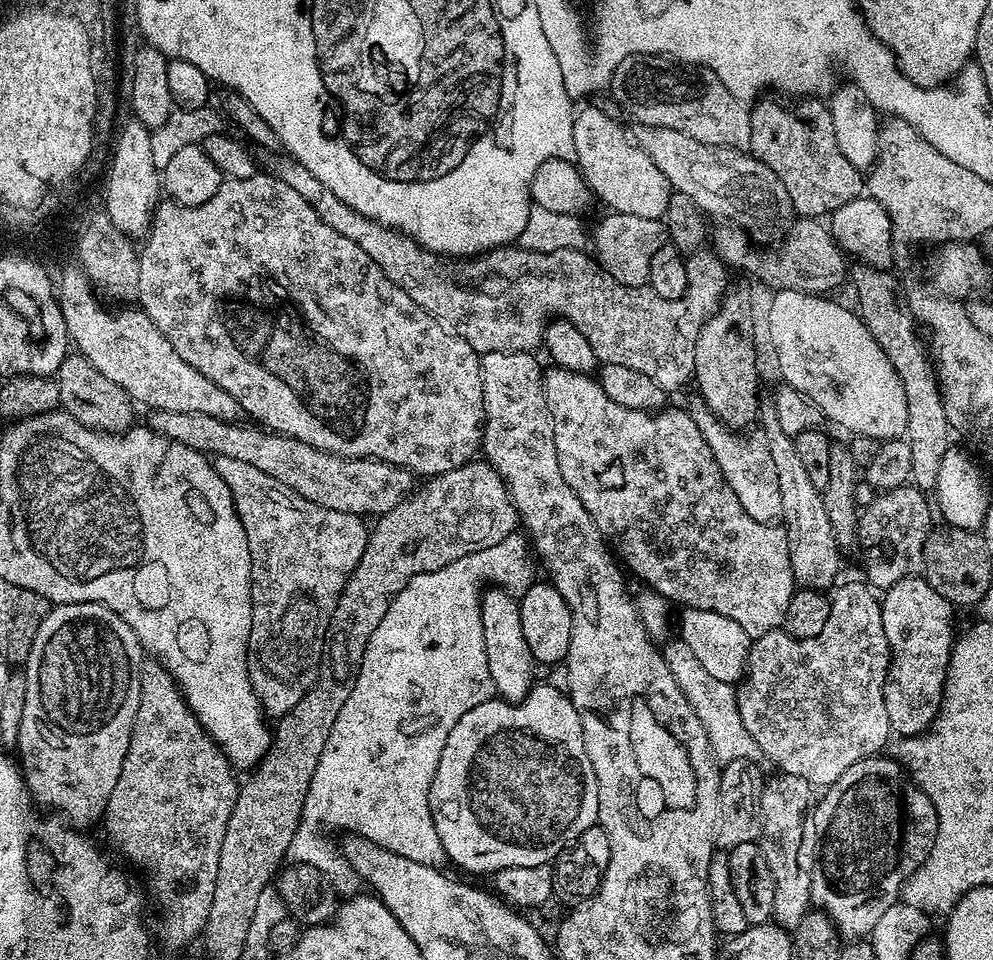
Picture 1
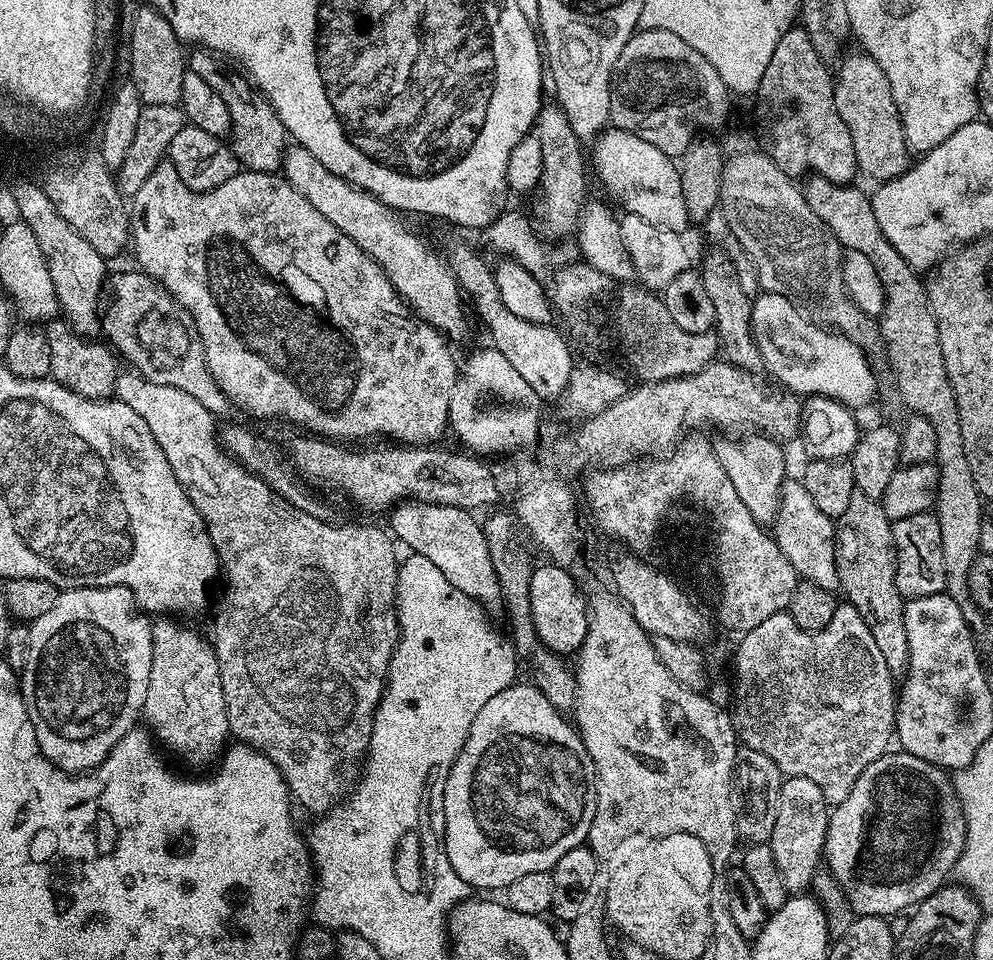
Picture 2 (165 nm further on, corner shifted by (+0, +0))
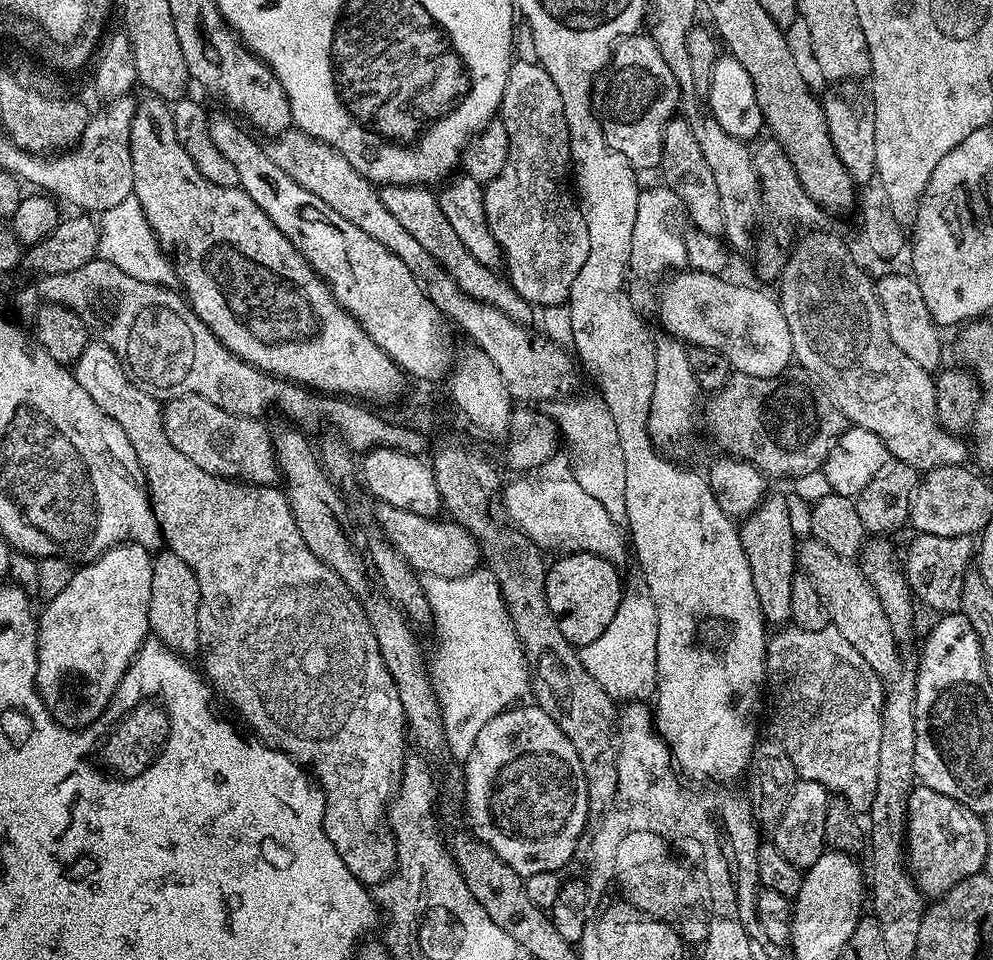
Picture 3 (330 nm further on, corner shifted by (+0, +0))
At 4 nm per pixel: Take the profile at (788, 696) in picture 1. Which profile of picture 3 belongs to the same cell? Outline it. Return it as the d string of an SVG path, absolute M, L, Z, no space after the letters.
M784 626L773 631L768 638L764 675L767 695L768 692L772 695L769 733L786 750L790 762L794 762L797 777L818 782L829 793L840 796L857 814L871 813L878 782L878 746L882 743L880 711L886 693L880 677L866 666L862 654L831 626L805 632L795 626Z

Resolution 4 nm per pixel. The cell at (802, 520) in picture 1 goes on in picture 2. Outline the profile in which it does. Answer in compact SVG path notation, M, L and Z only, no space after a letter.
M712 252L705 258L704 265L699 265L698 271L706 286L706 294L714 306L715 333L718 335L719 343L724 348L728 347L728 363L753 374L759 373L764 368L764 359L756 345L756 337L752 335L752 300L747 290L740 285L735 262L720 252Z

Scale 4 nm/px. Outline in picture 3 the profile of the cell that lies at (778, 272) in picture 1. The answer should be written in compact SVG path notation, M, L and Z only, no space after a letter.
M900 270L875 281L876 297L882 306L882 314L886 318L886 330L890 330L890 338L894 338L894 346L906 354L922 370L935 373L940 364L941 329L930 318L930 310L926 310L926 298L922 298L922 290L918 290L918 282L908 274L903 276Z

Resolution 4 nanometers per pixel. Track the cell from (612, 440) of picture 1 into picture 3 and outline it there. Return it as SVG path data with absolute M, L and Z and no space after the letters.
M386 184L379 189L382 198L382 206L398 218L398 223L415 238L420 245L426 249L426 254L430 254L436 259L437 265L451 276L453 282L459 286L470 298L485 300L486 303L494 305L506 318L514 322L528 326L533 322L532 312L534 306L503 275L499 276L499 271L482 266L466 246L462 246L462 241L458 239L458 234L450 226L446 214L442 214L439 195L428 186L413 186L411 184Z

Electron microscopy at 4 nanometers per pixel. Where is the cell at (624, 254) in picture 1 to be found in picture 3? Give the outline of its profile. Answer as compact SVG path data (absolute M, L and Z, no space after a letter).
M640 188L638 194L638 211L632 219L630 234L630 268L644 280L652 280L655 276L663 277L673 270L688 268L686 258L686 242L683 235L676 233L676 219L682 216L680 199L672 193L671 188Z

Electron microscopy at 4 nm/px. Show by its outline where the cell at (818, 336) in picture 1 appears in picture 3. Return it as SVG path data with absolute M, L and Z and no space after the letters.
M691 270L669 275L660 288L663 331L688 346L718 350L736 372L758 378L777 376L789 367L793 359L790 330L779 299L724 279L728 278Z

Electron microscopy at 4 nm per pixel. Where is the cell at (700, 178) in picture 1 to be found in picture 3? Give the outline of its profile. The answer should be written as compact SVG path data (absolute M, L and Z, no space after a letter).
M812 230L802 235L804 237L801 240L800 238L797 239L794 247L789 251L788 264L785 266L784 273L778 280L778 285L780 285L780 292L778 291L780 309L786 318L786 326L790 330L790 342L792 343L792 355L795 363L804 371L809 372L812 379L827 392L828 397L836 403L838 410L844 415L844 419L849 425L862 430L870 430L870 434L878 434L878 438L882 438L891 459L906 462L906 466L914 466L917 473L920 474L929 472L931 468L954 466L955 464L963 465L967 461L964 459L969 459L970 448L965 441L964 444L960 441L963 439L959 435L947 432L936 420L936 382L933 373L922 370L922 366L918 366L918 362L906 358L906 354L902 354L902 350L898 350L898 346L894 346L894 338L890 338L890 330L886 330L886 318L882 314L882 306L876 297L876 286L873 278L858 268L857 263L851 257L848 244L844 240L843 242L840 241L830 231Z

